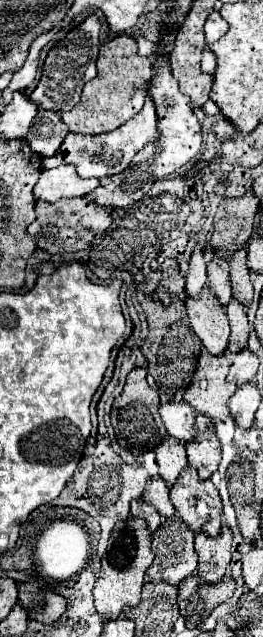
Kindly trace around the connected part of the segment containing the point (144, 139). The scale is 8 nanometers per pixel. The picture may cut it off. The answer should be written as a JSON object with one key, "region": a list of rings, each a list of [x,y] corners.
{"region":[[[146,95],[146,101],[144,101],[144,107],[142,111],[132,117],[128,123],[124,123],[122,127],[114,129],[114,131],[108,131],[108,133],[98,133],[98,135],[82,135],[82,133],[68,133],[62,147],[58,149],[58,153],[54,157],[44,157],[42,159],[42,165],[46,169],[52,169],[52,167],[58,167],[58,165],[64,165],[64,163],[70,163],[76,167],[78,175],[84,177],[84,179],[90,179],[90,177],[106,177],[106,175],[114,175],[114,173],[122,173],[132,157],[142,151],[148,143],[154,143],[158,139],[158,117],[156,117],[156,107],[154,107],[154,101],[150,95]]]}

